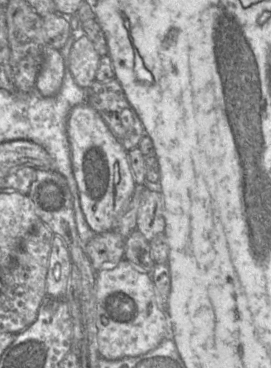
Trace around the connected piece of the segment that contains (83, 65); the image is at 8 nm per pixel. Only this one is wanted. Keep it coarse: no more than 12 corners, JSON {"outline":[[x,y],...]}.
{"outline":[[86,35],[74,41],[68,69],[78,86],[96,80],[100,58]]}

